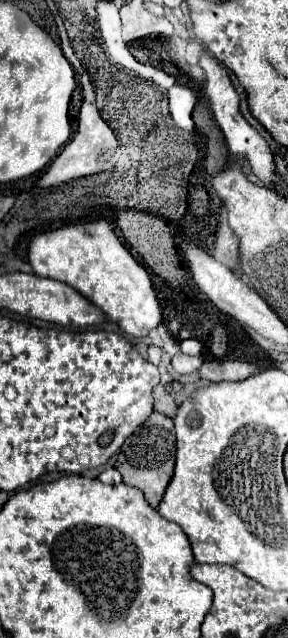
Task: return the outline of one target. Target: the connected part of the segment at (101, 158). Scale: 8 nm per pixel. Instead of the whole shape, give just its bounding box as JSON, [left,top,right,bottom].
[38,106,122,188]

